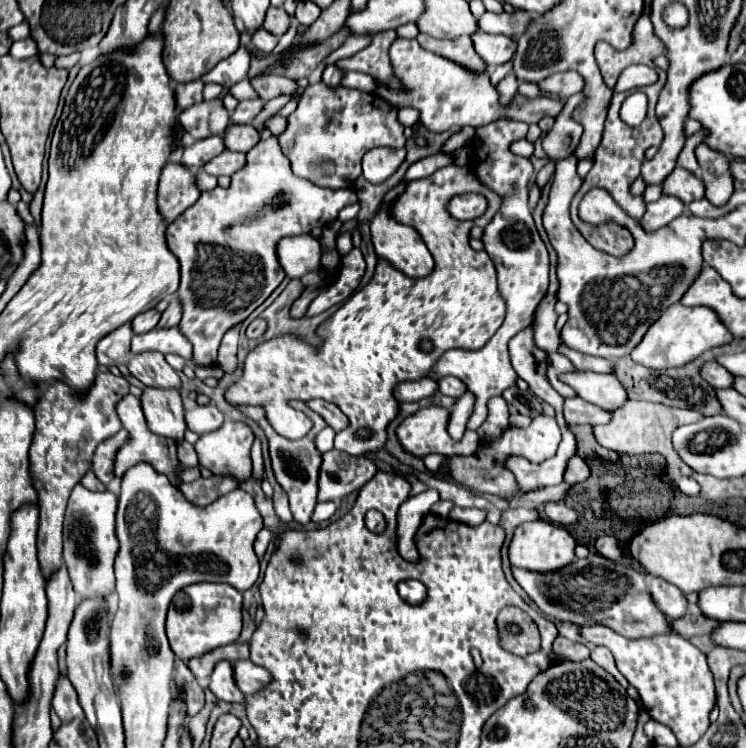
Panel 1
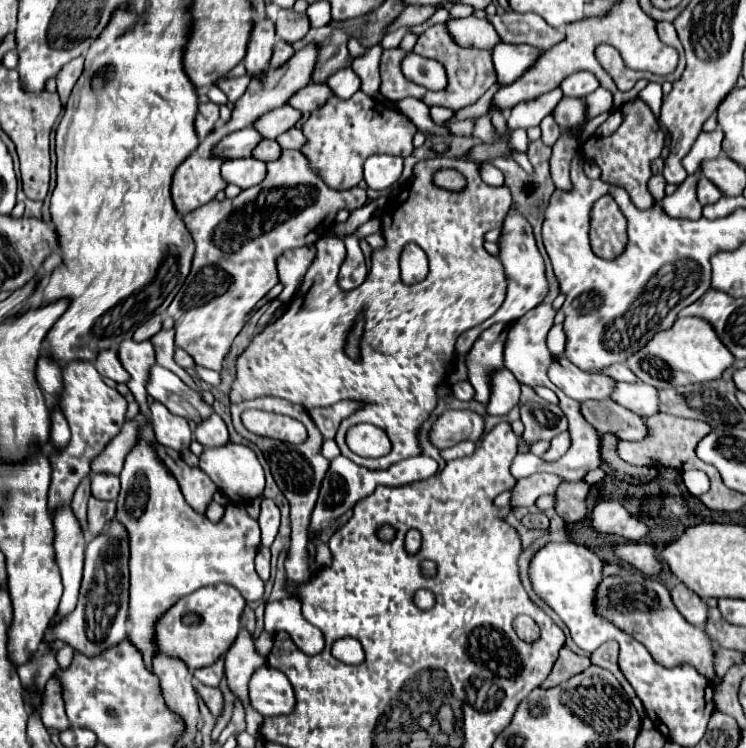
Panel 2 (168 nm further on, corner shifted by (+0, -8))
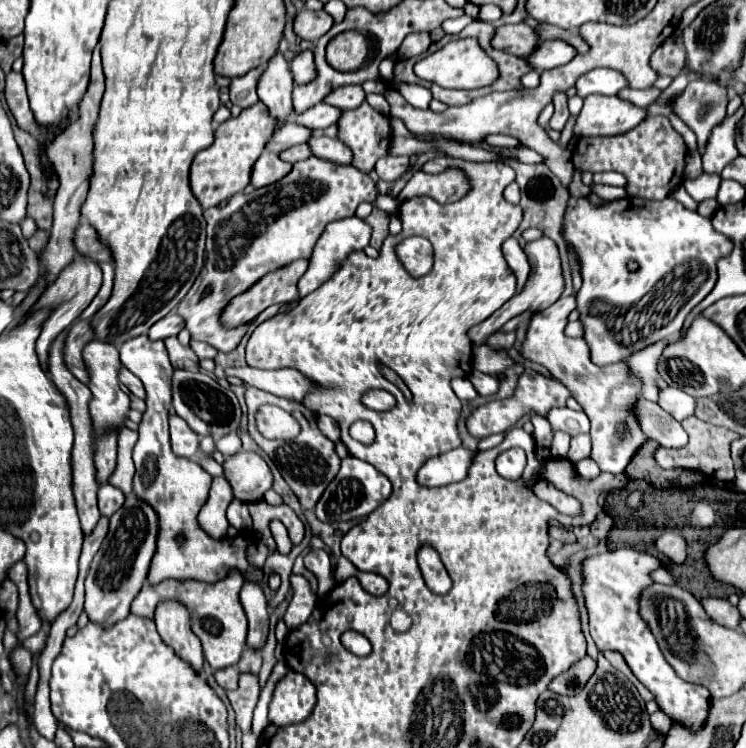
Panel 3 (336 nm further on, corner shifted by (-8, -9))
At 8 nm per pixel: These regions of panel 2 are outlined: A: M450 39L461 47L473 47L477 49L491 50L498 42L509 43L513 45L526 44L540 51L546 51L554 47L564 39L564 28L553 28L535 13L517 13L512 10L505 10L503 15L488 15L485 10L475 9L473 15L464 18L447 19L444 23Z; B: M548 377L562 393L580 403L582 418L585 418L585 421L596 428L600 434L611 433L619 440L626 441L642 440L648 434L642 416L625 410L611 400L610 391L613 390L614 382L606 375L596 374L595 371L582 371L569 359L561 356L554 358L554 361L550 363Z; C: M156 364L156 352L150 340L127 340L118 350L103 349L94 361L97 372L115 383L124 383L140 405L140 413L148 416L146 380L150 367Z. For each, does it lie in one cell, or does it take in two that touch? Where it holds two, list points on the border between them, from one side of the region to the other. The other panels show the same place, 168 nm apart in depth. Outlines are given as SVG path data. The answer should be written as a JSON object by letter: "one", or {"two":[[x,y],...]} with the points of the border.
{"A":{"two":[[473,16],[484,18],[493,27],[500,41]]},"B":{"two":[[609,398],[587,399],[580,404]]},"C":{"two":[[118,350],[118,358],[129,376],[126,384]]}}

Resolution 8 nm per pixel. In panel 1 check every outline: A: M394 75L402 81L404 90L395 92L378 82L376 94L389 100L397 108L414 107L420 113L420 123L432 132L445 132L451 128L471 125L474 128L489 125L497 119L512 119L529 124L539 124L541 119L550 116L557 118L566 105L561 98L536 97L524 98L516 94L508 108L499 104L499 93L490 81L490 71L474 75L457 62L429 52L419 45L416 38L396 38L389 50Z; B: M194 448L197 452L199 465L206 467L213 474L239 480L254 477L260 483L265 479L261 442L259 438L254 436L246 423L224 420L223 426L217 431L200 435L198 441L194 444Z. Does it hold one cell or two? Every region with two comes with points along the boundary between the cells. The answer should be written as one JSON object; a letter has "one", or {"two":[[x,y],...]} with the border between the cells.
{"A":"one","B":{"two":[[255,436],[250,445],[250,473],[252,476]]}}

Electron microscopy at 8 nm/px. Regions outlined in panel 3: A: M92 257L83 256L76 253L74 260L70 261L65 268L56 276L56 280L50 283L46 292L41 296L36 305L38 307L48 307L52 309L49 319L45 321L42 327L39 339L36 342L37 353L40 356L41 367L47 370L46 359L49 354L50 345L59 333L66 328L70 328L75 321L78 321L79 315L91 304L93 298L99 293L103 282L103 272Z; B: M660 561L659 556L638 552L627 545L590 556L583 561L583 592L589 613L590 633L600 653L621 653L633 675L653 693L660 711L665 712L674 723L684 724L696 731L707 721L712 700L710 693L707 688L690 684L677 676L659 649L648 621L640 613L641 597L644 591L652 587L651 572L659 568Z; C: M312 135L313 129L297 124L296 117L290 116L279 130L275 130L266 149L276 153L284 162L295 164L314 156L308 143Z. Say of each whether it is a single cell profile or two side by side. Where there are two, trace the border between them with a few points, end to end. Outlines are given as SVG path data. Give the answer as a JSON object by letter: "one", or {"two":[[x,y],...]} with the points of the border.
{"A":"one","B":"one","C":{"two":[[307,143],[292,145],[277,154]]}}

